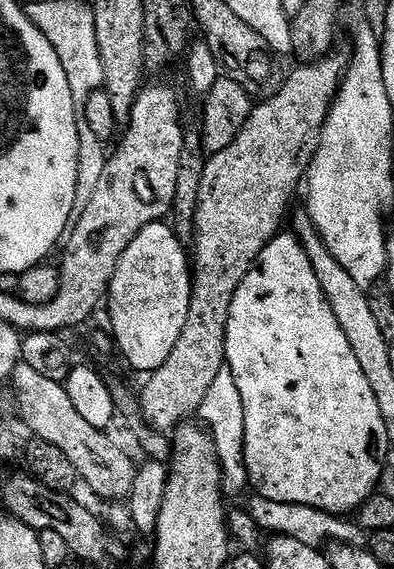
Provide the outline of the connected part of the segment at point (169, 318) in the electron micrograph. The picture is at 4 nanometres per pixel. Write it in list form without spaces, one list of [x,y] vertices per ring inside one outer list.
[[[154,221],[139,232],[129,247],[125,247],[125,255],[121,255],[121,263],[117,263],[111,289],[105,298],[106,308],[111,308],[110,332],[114,344],[123,352],[124,359],[142,375],[156,373],[161,363],[169,359],[173,347],[177,347],[177,339],[181,339],[181,331],[185,331],[185,319],[189,319],[193,269],[189,264],[188,250],[186,253],[183,249],[186,249],[184,242],[180,241],[170,224]]]

